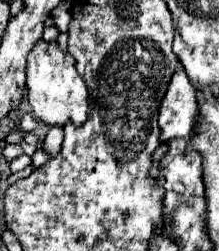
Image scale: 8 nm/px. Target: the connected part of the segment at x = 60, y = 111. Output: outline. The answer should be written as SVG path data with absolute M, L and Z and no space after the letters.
M39 39L33 47L33 51L27 57L27 99L33 107L33 113L39 121L53 127L63 127L67 121L73 121L75 125L85 123L87 119L87 97L89 91L81 79L81 75L75 69L73 57L59 47L57 41L45 41Z

